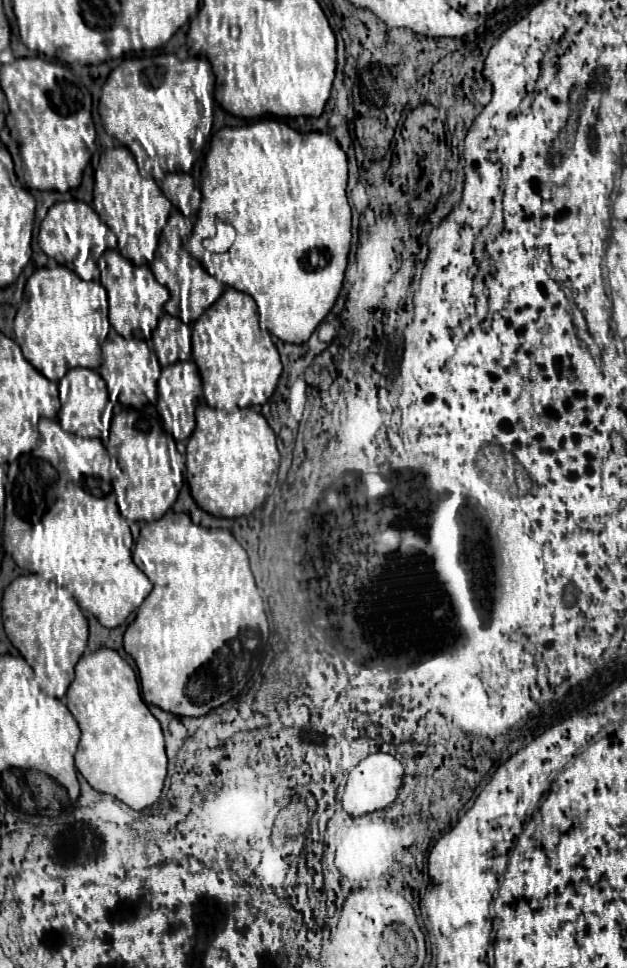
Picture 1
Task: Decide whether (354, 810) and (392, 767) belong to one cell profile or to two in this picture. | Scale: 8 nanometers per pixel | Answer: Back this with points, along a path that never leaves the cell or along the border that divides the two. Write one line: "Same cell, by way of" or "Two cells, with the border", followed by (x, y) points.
Same cell, by way of (379, 790)

